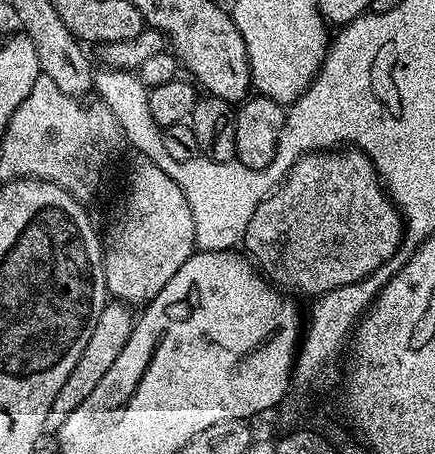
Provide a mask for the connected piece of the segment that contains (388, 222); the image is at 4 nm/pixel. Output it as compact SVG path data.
M314 150L302 154L277 189L257 205L247 224L243 246L258 271L274 286L293 296L320 296L340 286L362 282L380 266L392 263L397 249L403 246L403 219L400 209L389 197L381 175L373 167L373 161L362 150Z

